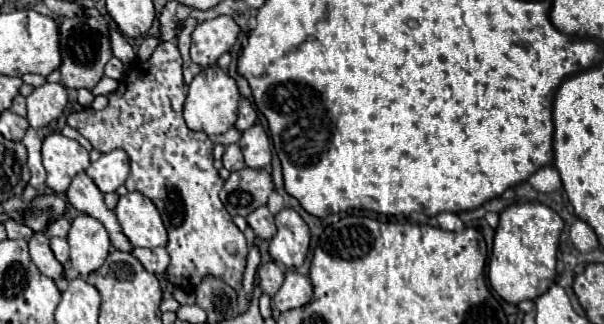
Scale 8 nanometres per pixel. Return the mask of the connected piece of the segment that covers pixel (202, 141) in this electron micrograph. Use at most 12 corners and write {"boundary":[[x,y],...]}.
{"boundary":[[159,43],[103,111],[67,125],[129,153],[125,187],[169,231],[167,273],[239,291],[247,239],[219,199],[213,141],[183,119]]}

